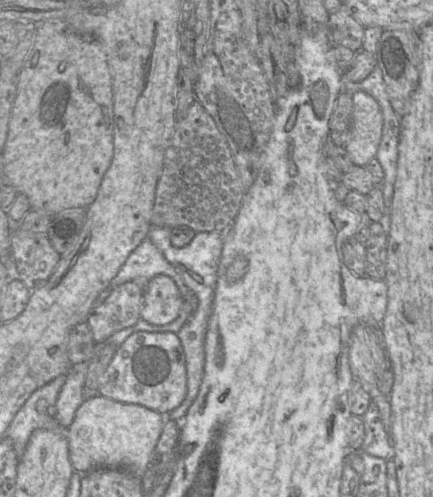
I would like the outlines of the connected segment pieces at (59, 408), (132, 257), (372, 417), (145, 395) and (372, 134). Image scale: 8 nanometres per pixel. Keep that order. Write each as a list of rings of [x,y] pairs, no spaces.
[[[89,361],[72,365],[55,404],[55,418],[67,430],[74,421],[76,411],[84,402],[83,386],[88,365]]]
[[[146,238],[129,255],[117,275],[111,280],[110,290],[130,281],[147,283],[160,274],[169,276],[175,282],[185,301],[185,296],[189,294],[191,289],[186,286],[183,278],[166,260],[162,252],[149,238]]]
[[[371,402],[362,418],[364,422],[362,451],[385,460],[393,459],[393,446],[377,405]]]
[[[145,331],[131,334],[117,347],[110,364],[99,378],[98,393],[119,402],[144,406],[162,415],[168,415],[178,408],[187,394],[185,355],[178,335],[172,332]]]
[[[364,91],[355,92],[352,99],[353,112],[345,149],[355,166],[365,166],[376,156],[382,137],[383,114],[378,102]]]

